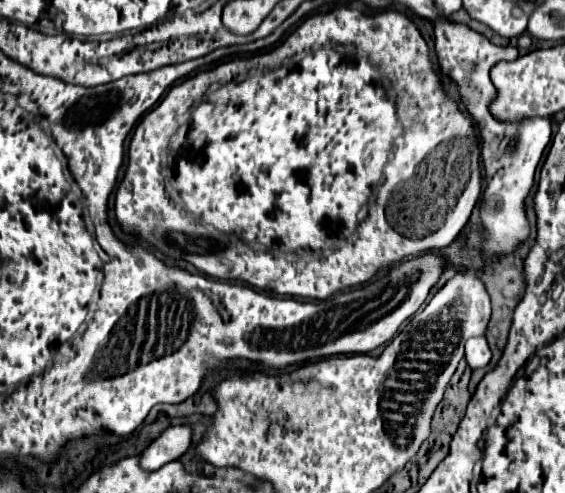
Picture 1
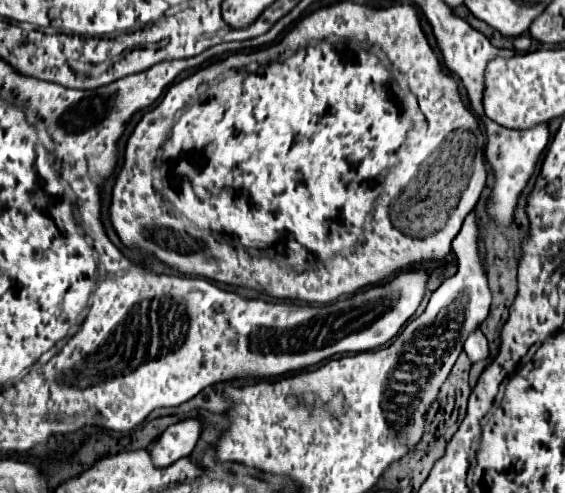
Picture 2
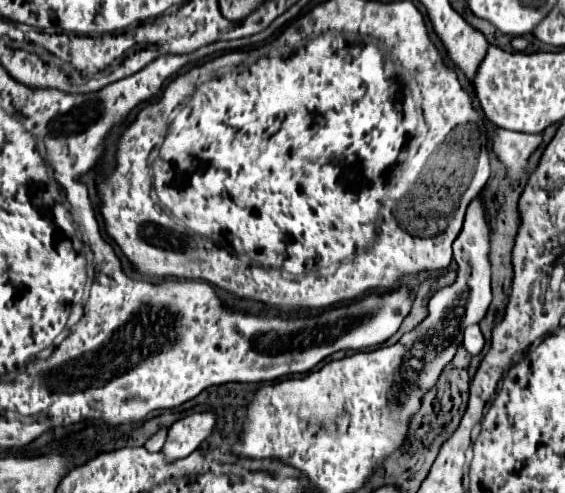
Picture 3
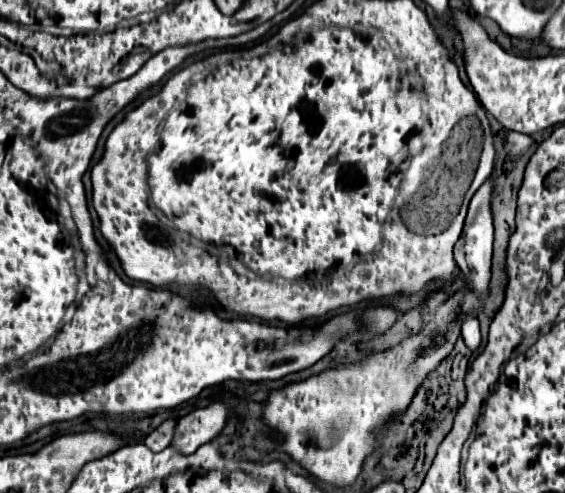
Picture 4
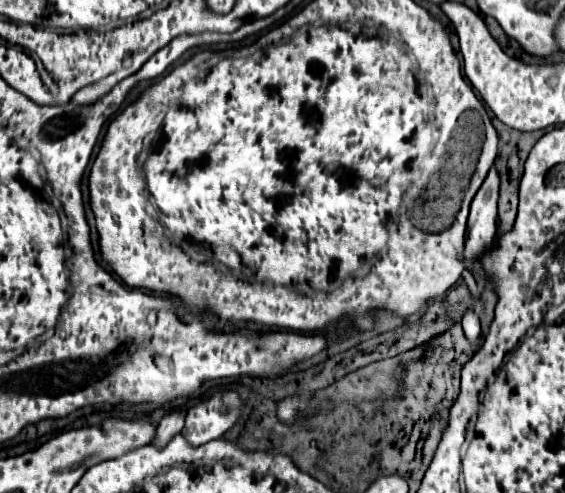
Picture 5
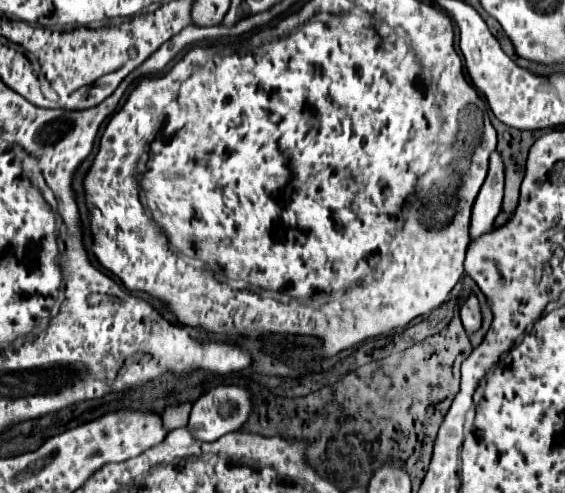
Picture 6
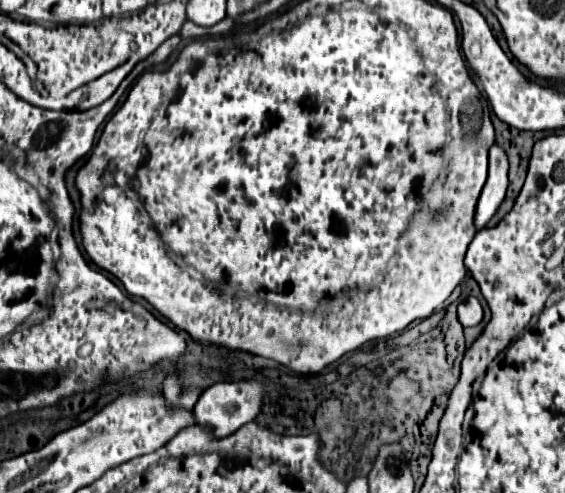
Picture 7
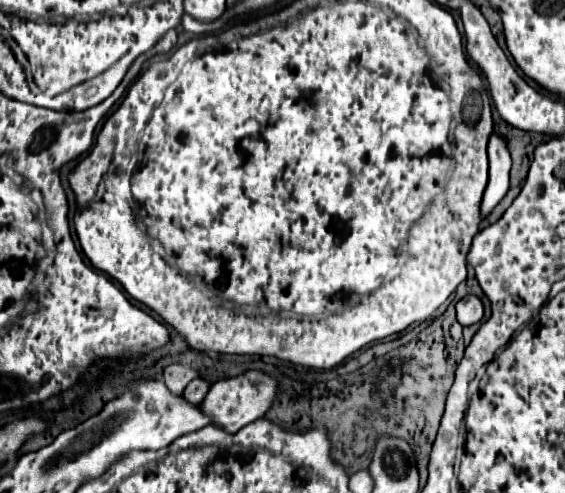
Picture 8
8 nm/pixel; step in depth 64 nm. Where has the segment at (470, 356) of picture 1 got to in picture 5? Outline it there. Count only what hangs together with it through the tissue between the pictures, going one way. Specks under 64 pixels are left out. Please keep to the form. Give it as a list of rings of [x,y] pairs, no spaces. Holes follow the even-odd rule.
[[[466,312],[466,316],[462,318],[462,330],[464,330],[470,344],[478,342],[478,338],[480,338],[480,320],[474,312]]]

